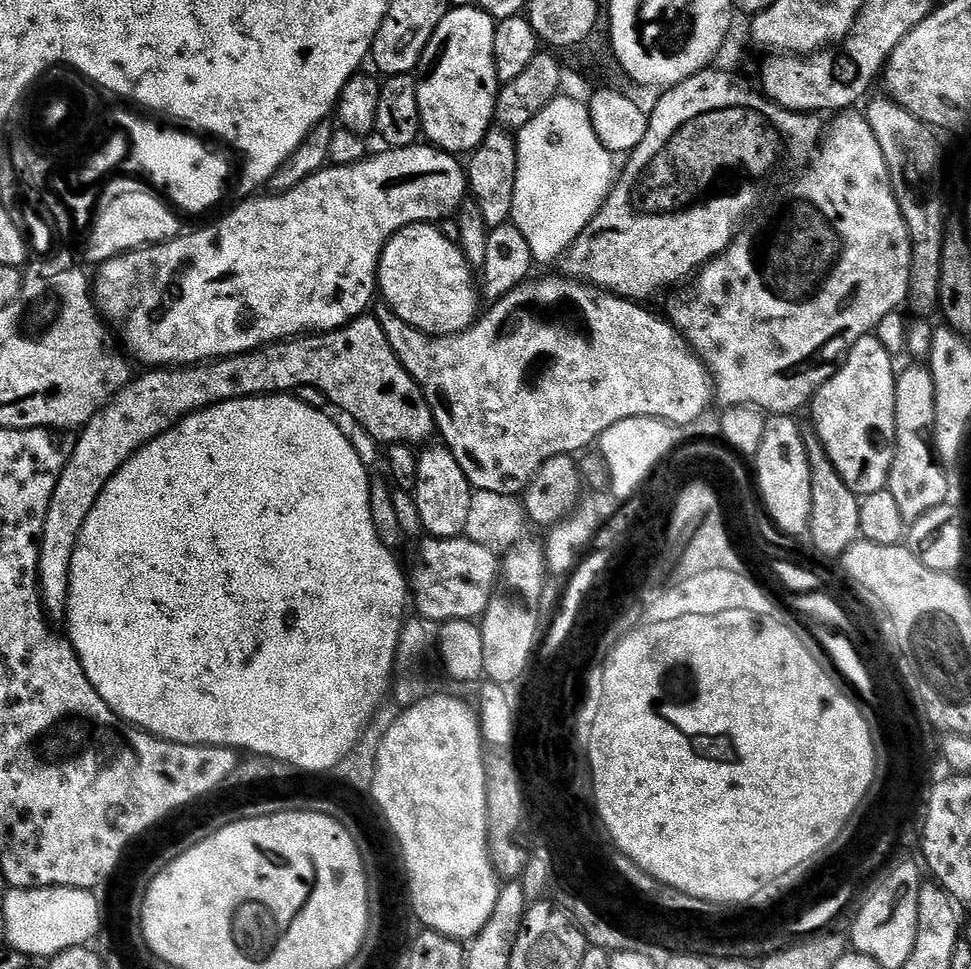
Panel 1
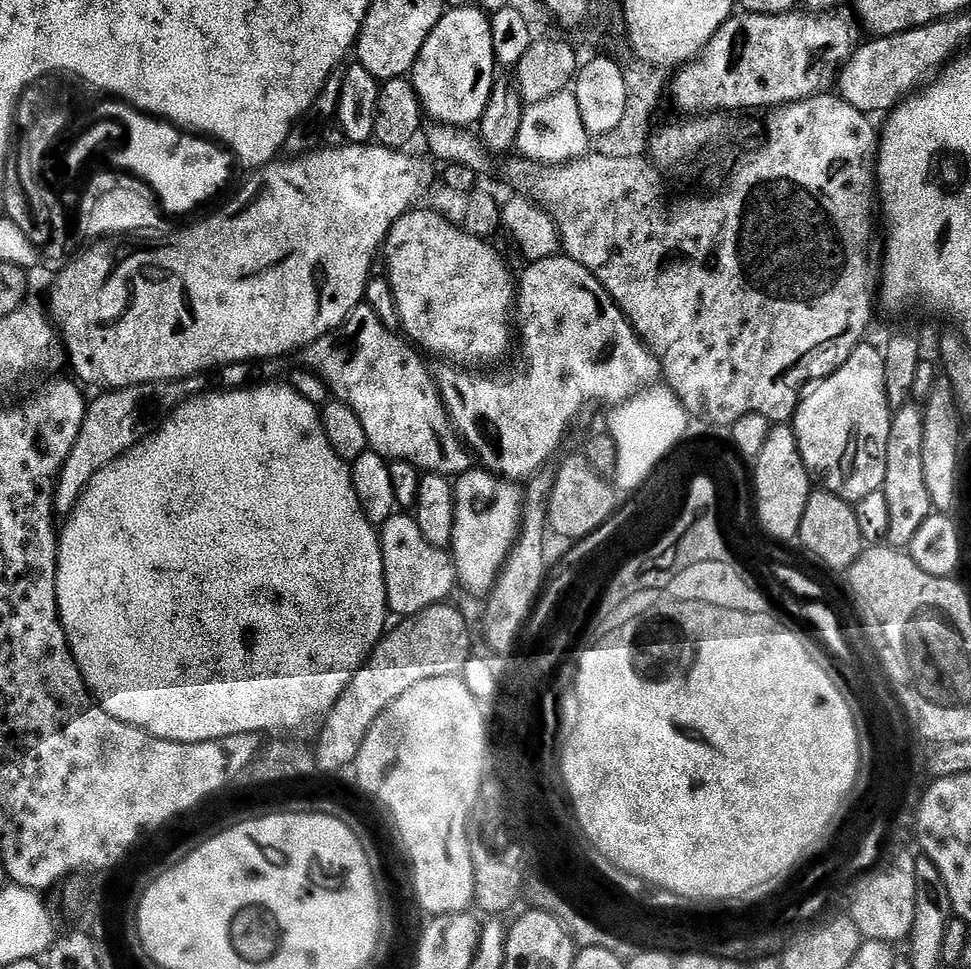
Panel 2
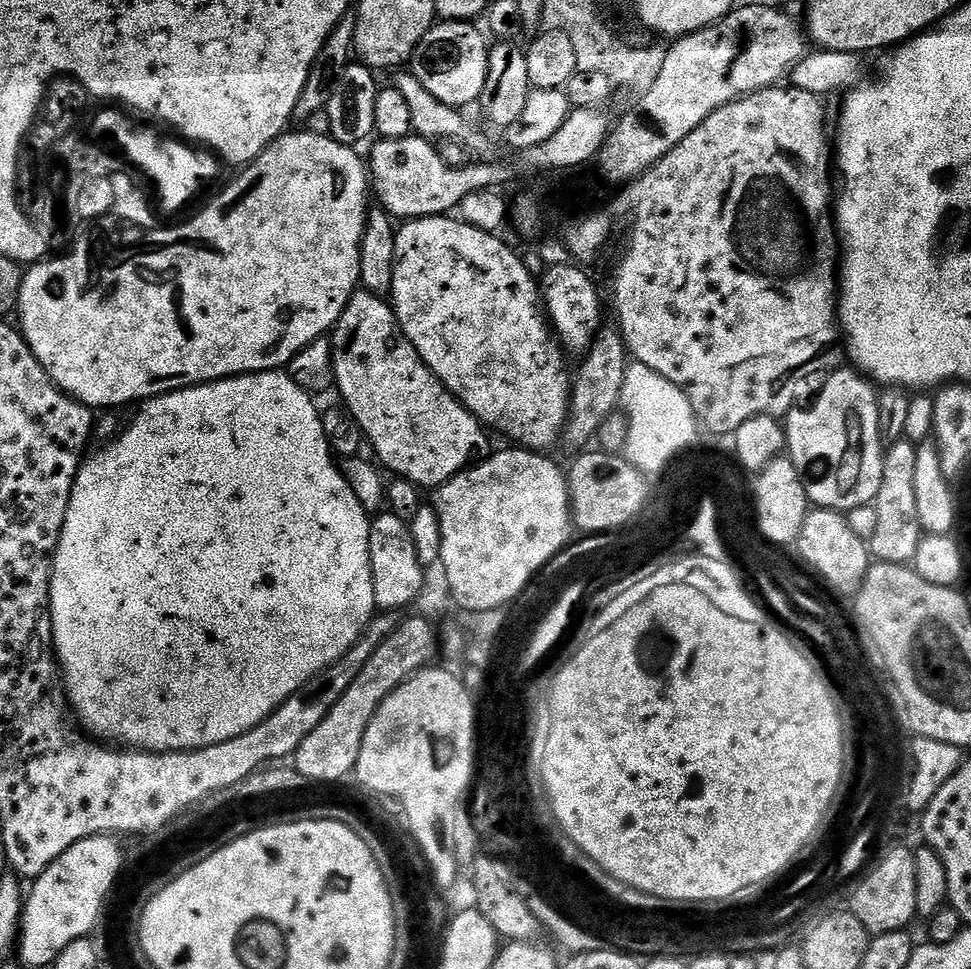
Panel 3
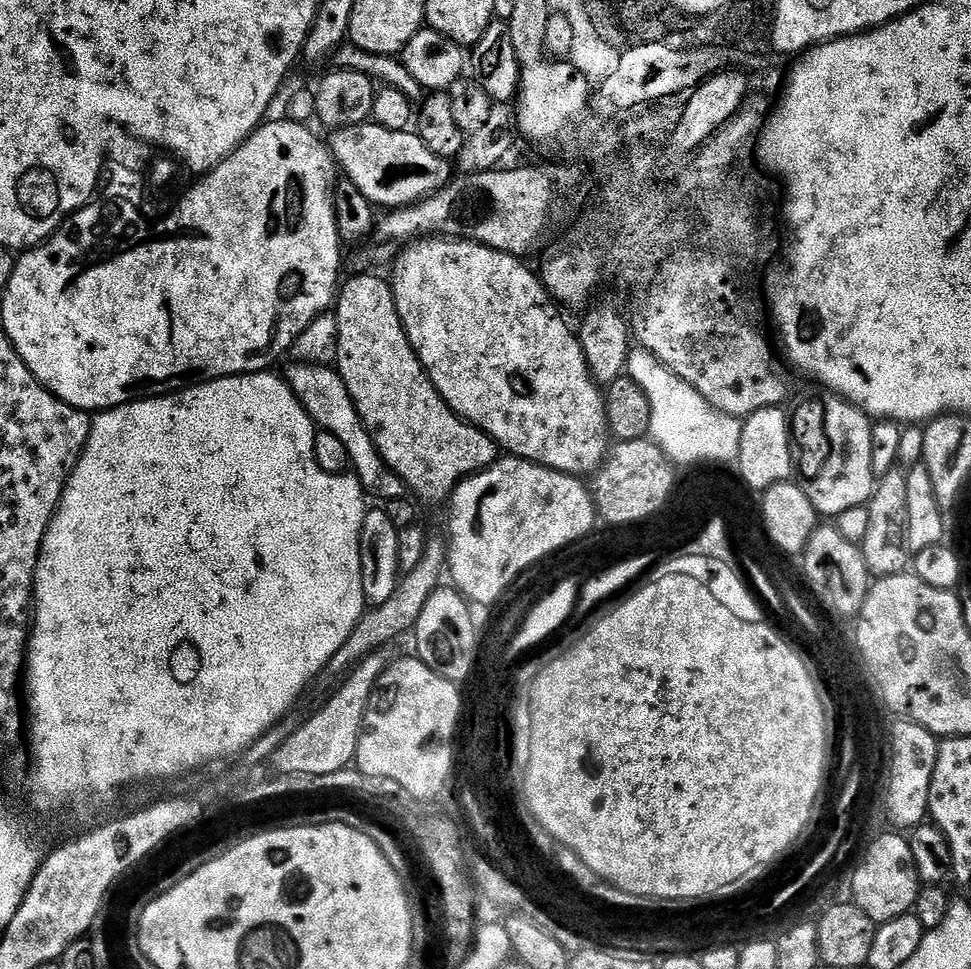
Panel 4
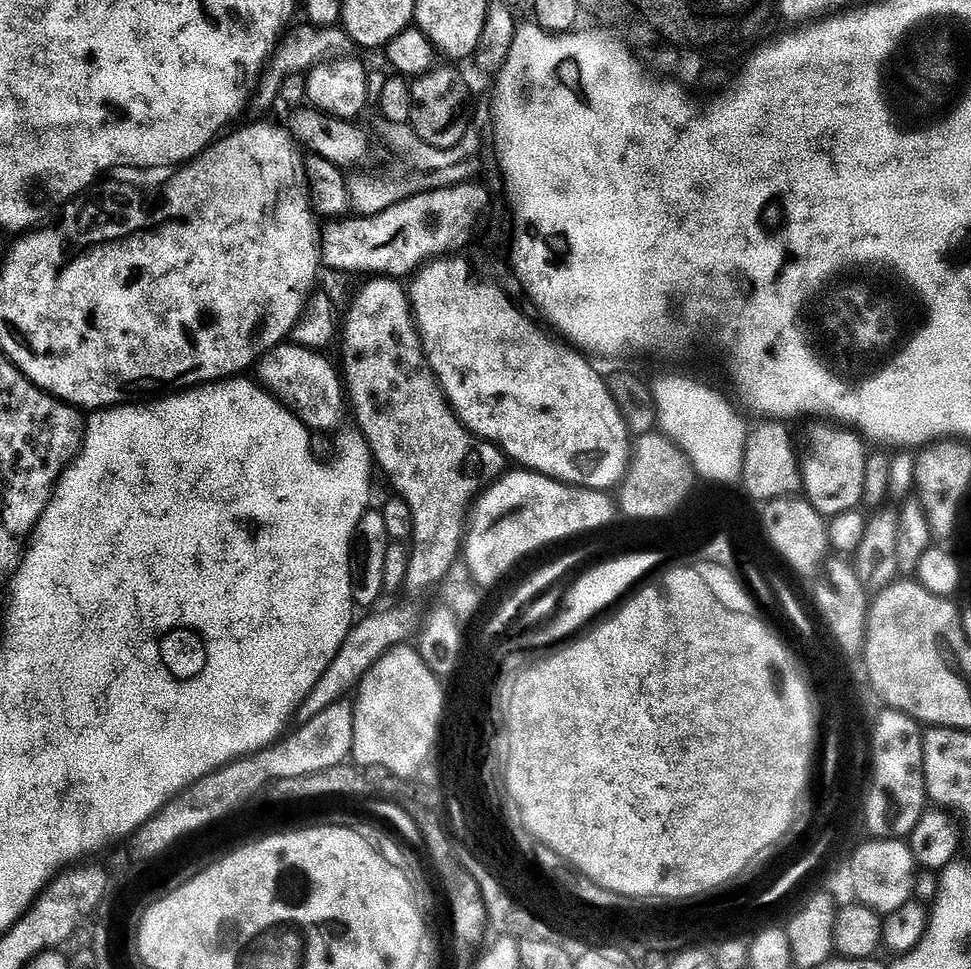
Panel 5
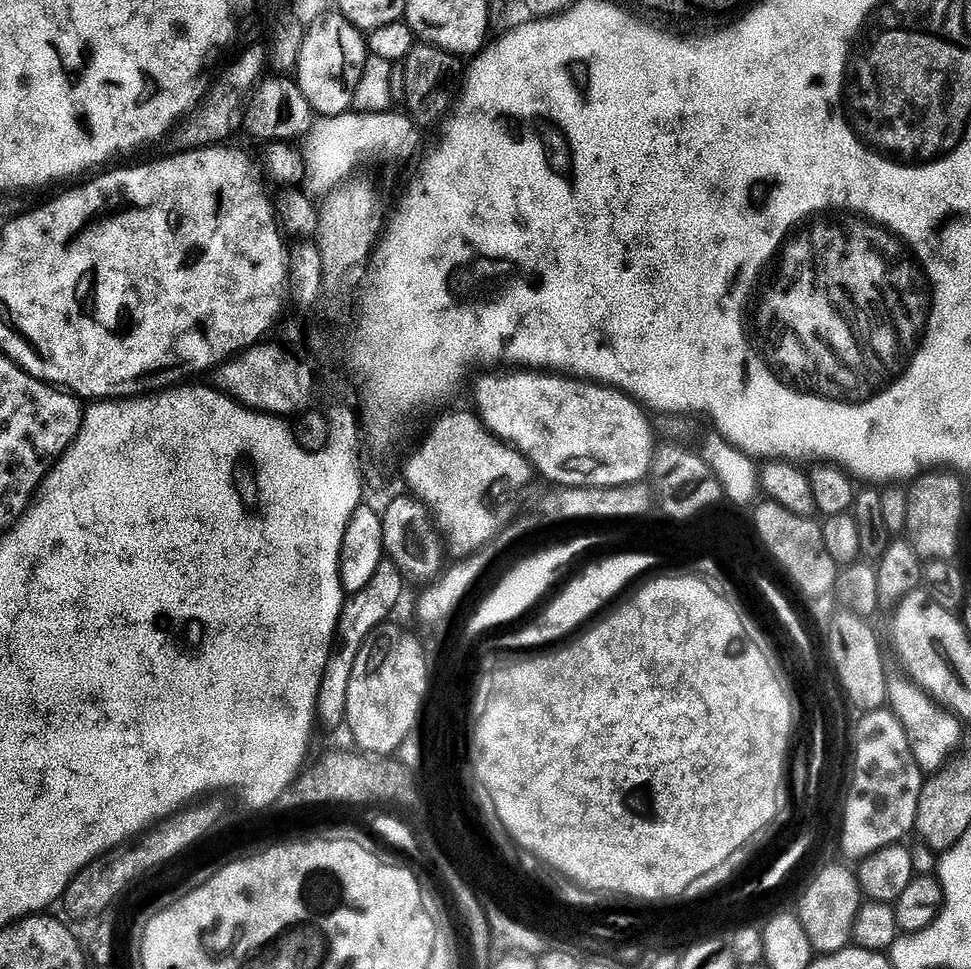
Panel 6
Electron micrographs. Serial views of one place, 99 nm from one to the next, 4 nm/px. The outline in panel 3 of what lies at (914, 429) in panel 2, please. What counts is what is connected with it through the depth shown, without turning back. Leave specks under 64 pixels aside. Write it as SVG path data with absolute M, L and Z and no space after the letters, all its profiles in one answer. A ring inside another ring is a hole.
M899 442L891 445L884 454L882 486L874 501L876 525L872 528L870 553L873 561L882 564L911 565L922 537L918 501L914 494L914 474L917 445Z

